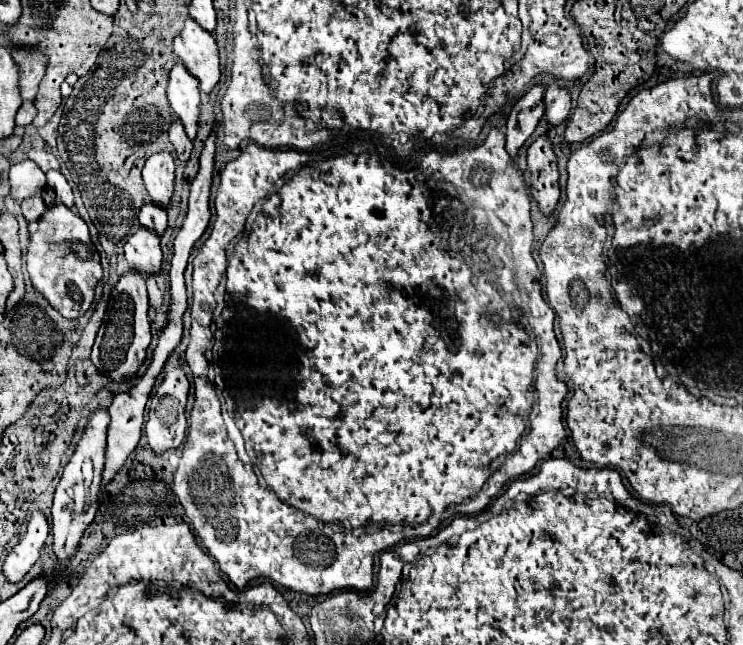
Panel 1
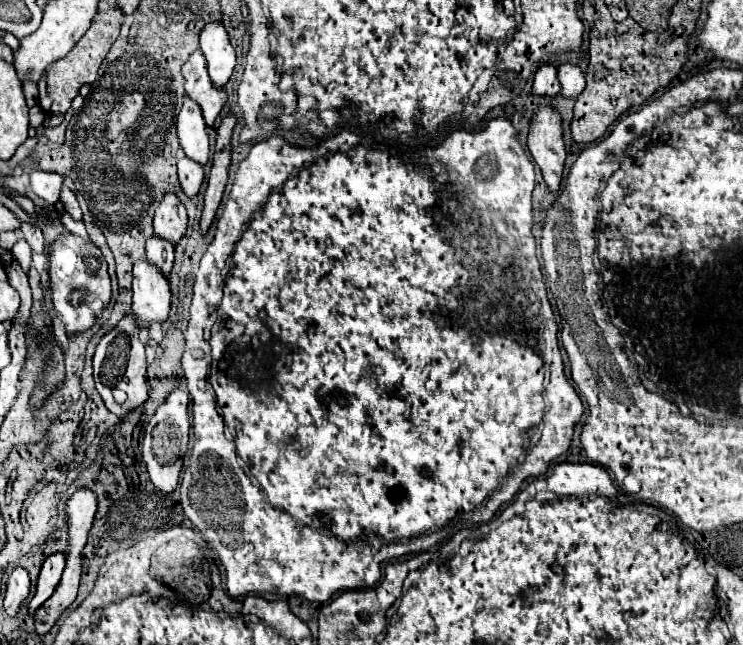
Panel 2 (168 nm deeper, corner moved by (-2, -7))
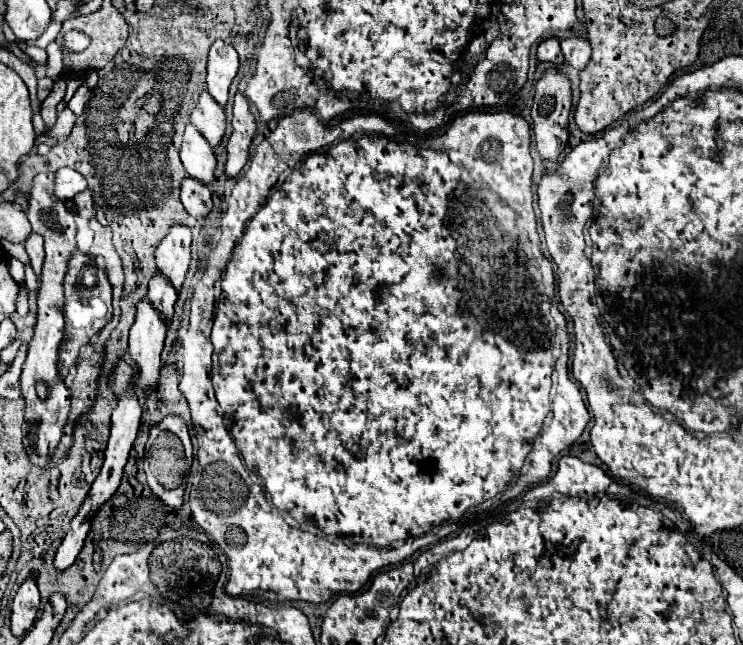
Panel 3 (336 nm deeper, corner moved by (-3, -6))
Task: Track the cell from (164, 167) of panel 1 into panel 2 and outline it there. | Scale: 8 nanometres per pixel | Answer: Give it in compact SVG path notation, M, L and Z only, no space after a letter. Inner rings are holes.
M167 191L159 201L153 217L153 227L155 227L155 235L169 239L171 243L177 243L185 235L187 213L181 199L173 191Z

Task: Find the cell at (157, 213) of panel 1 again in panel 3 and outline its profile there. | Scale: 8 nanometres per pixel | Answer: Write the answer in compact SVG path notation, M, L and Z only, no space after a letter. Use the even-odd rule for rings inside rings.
M156 274L148 286L148 294L146 294L148 302L154 306L154 310L158 310L162 314L162 318L170 324L174 318L174 302L176 302L176 292L172 290L172 286L168 286L168 282L164 282L164 278L160 278L160 274Z

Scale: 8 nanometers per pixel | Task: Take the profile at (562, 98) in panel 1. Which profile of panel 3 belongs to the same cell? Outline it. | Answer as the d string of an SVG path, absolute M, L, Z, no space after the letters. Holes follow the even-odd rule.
M570 36L566 40L560 42L564 58L568 60L568 64L572 64L576 70L582 70L588 60L590 60L590 42L584 36Z

